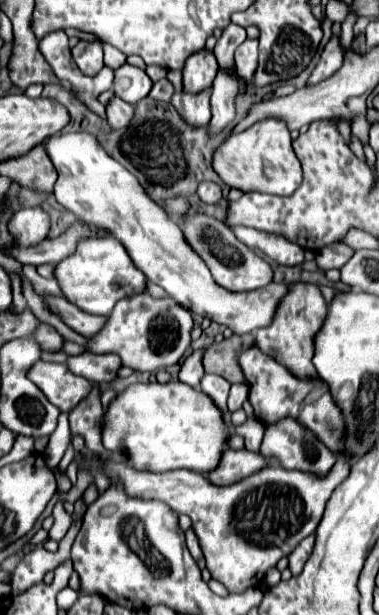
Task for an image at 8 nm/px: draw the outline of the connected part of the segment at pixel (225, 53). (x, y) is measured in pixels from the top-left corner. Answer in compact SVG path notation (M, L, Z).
M229 24L227 30L223 30L223 36L217 40L217 46L215 46L215 56L217 56L217 62L219 62L219 68L225 71L230 71L231 74L237 76L235 72L235 60L233 60L233 54L237 50L237 46L241 42L245 42L247 34L245 34L245 28L237 26L237 24Z

